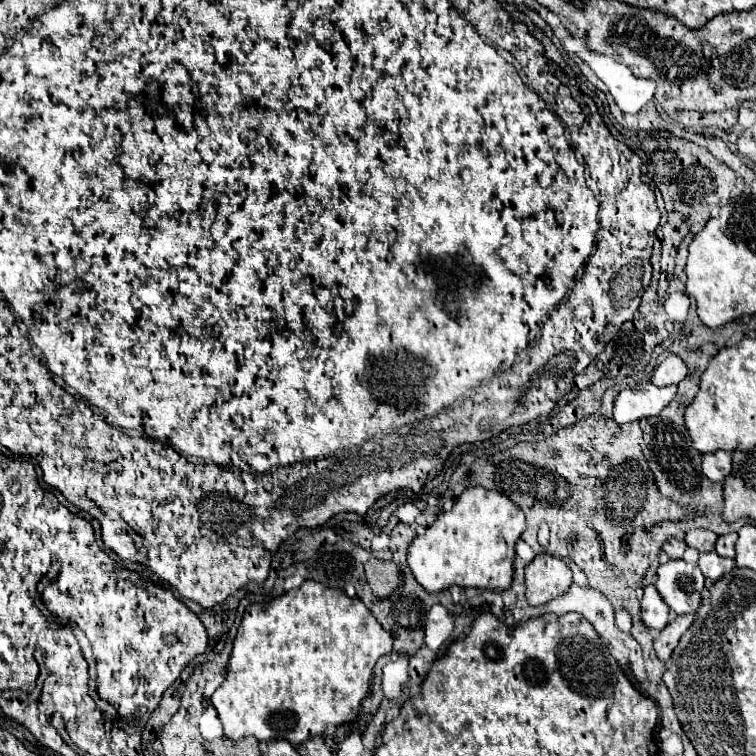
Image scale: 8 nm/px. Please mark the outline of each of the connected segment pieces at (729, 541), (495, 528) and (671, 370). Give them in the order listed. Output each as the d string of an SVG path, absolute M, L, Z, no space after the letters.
M727 533L727 535L721 535L719 539L717 539L717 545L715 545L715 551L719 553L719 555L725 555L725 557L735 557L735 549L733 549L733 545L735 545L735 539L737 539L737 533Z
M467 487L453 503L451 511L441 513L431 527L407 547L407 563L417 583L439 593L451 585L477 589L507 589L513 579L515 541L525 531L525 515L499 491Z
M669 355L655 371L655 375L651 377L651 383L657 387L663 385L677 385L679 381L685 379L685 375L689 373L687 365L683 363L683 359L679 359L677 355Z

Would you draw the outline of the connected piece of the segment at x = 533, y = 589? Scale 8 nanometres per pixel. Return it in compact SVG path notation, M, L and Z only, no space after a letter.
M541 553L525 565L525 587L529 605L543 605L563 595L571 585L571 569L559 557Z

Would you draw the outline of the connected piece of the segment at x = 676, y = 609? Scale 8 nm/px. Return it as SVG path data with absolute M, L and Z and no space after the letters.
M679 559L659 565L655 587L673 613L693 615L701 605L703 581L705 577L695 563Z

